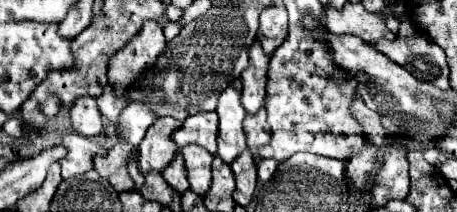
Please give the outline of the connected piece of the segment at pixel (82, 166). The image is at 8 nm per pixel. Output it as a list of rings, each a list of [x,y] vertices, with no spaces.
[[[105,130],[93,138],[81,136],[77,132],[69,132],[69,134],[63,134],[61,144],[67,148],[67,156],[59,160],[61,176],[73,178],[93,168],[93,156],[95,154],[105,156],[107,150],[111,150],[117,144],[117,136],[111,130]]]

